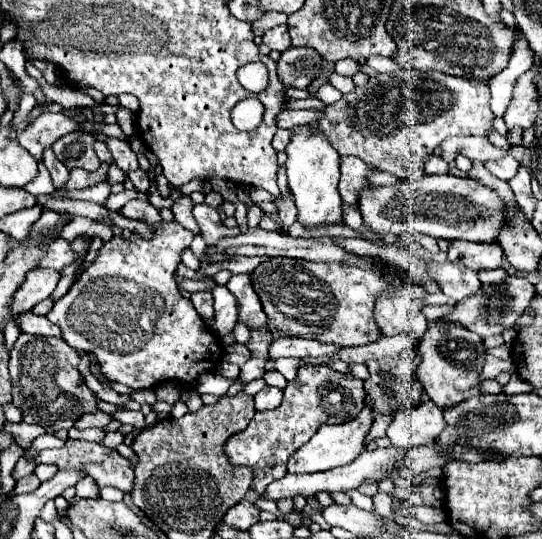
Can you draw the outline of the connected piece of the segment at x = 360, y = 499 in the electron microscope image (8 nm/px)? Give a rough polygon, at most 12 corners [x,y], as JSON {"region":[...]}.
{"region":[[346,491],[356,507],[372,511],[370,497],[358,491]]}

